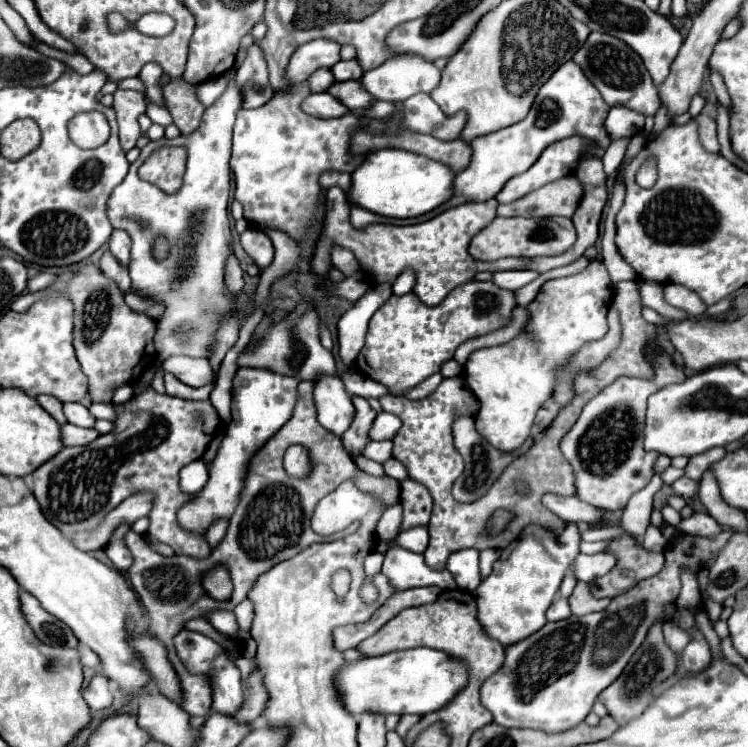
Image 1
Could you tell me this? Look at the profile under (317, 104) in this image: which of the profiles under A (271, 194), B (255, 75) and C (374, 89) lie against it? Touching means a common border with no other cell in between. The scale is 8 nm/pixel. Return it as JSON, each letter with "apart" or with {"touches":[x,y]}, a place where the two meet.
{"A":{"touches":[318,117]},"B":"apart","C":"apart"}

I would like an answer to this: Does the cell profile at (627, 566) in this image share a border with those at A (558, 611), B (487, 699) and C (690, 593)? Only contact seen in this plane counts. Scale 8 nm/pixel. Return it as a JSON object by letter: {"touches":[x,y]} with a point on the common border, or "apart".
{"A":"apart","B":{"touches":[644,579]},"C":"apart"}

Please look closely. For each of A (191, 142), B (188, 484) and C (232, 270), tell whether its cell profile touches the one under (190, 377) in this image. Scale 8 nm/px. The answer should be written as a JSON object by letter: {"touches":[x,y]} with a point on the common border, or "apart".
{"A":{"touches":[184,354]},"B":"apart","C":"apart"}

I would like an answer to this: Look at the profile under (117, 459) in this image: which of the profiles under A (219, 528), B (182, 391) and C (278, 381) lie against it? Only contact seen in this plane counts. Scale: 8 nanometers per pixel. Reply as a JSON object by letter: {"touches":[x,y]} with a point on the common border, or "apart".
{"A":{"touches":[207,541]},"B":{"touches":[186,398]},"C":{"touches":[180,522]}}

